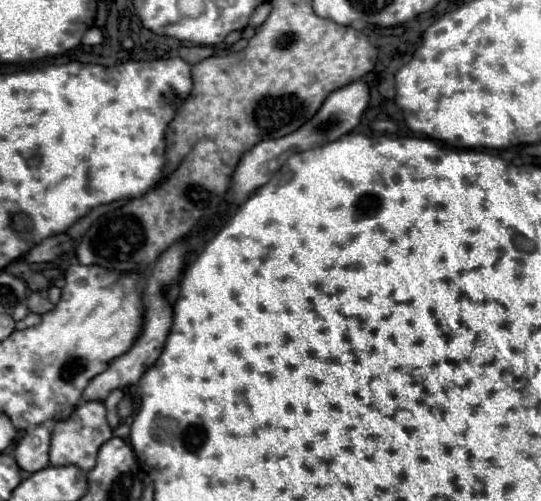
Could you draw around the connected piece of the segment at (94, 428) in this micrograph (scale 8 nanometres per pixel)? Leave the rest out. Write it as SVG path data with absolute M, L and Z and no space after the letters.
M84 401L80 403L66 419L54 421L52 445L50 445L50 463L66 465L74 463L82 471L90 471L96 463L98 449L112 437L112 429L106 421L106 407L102 401Z

